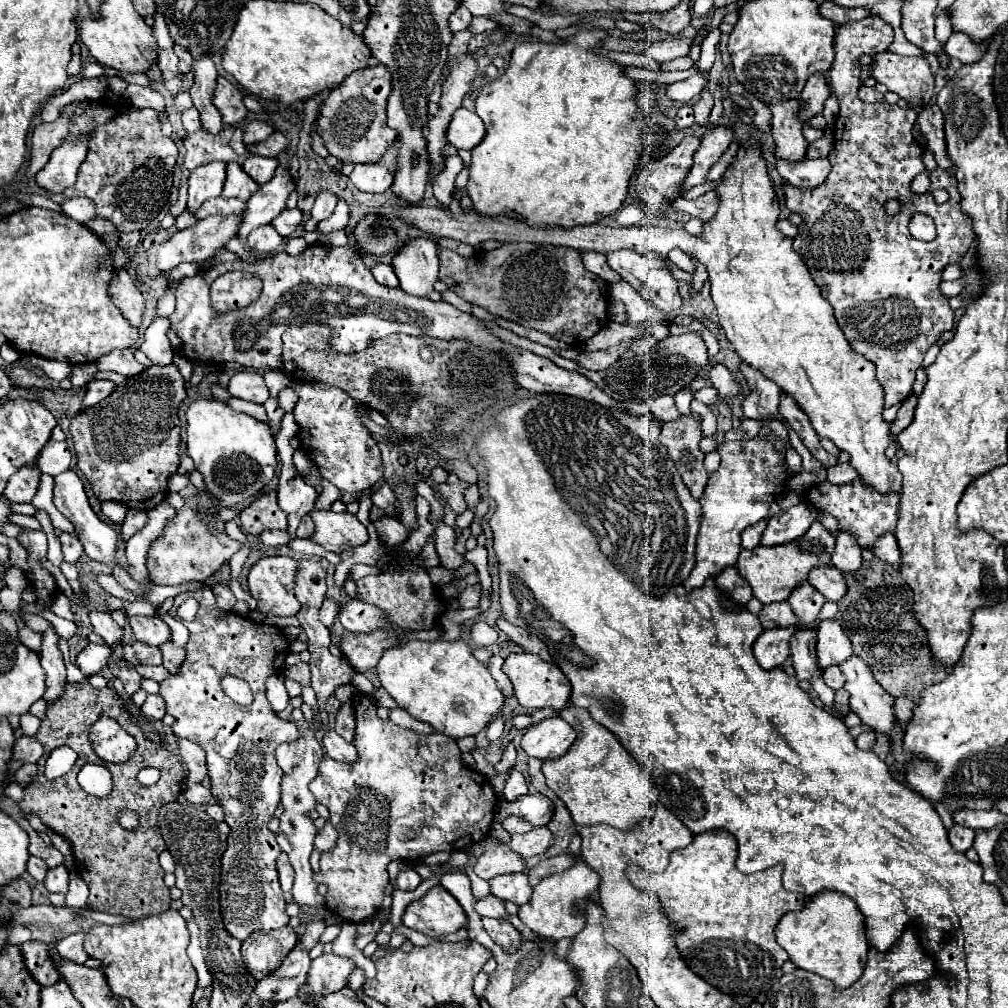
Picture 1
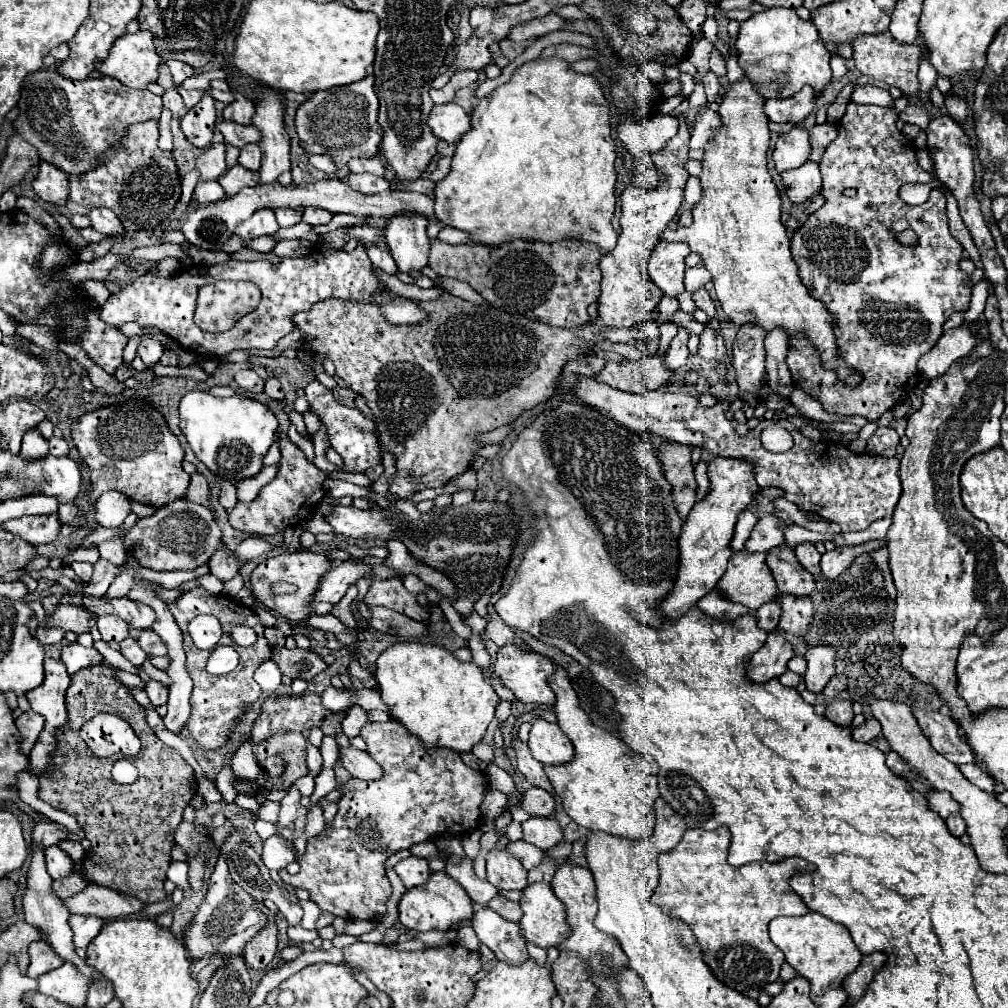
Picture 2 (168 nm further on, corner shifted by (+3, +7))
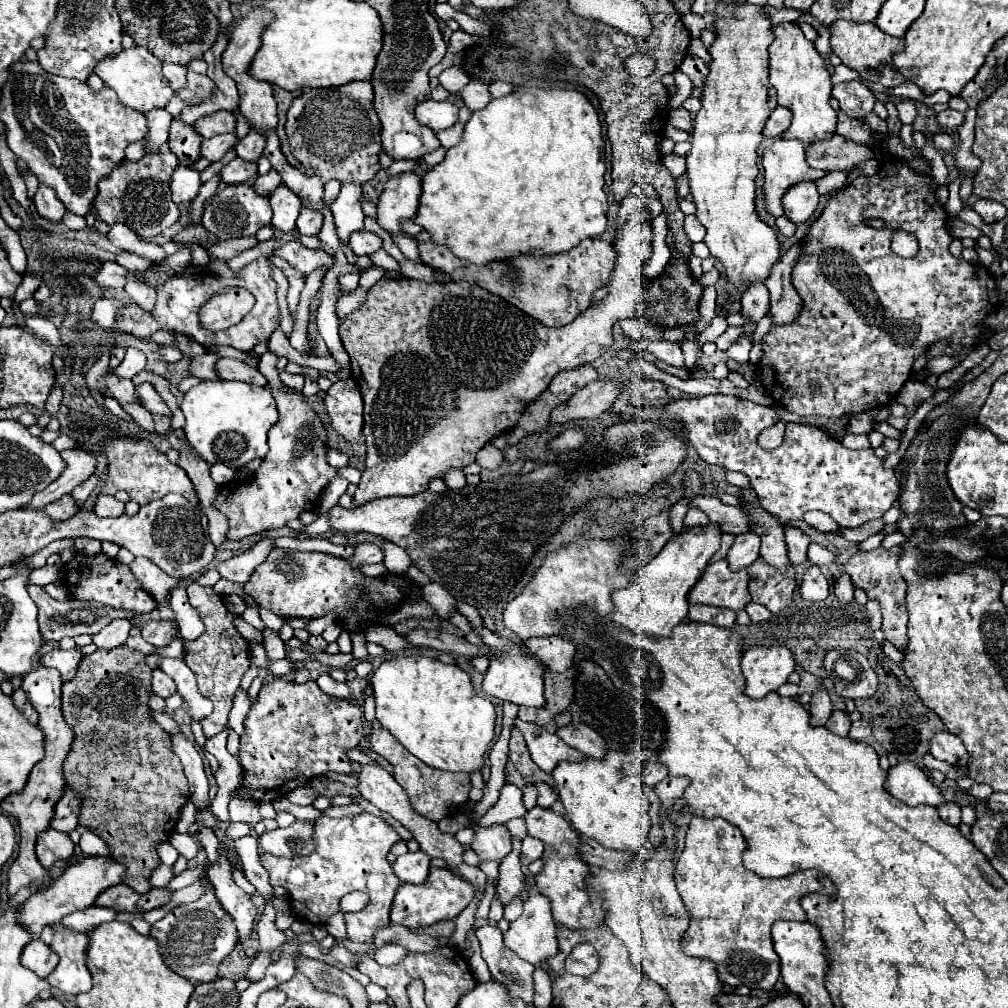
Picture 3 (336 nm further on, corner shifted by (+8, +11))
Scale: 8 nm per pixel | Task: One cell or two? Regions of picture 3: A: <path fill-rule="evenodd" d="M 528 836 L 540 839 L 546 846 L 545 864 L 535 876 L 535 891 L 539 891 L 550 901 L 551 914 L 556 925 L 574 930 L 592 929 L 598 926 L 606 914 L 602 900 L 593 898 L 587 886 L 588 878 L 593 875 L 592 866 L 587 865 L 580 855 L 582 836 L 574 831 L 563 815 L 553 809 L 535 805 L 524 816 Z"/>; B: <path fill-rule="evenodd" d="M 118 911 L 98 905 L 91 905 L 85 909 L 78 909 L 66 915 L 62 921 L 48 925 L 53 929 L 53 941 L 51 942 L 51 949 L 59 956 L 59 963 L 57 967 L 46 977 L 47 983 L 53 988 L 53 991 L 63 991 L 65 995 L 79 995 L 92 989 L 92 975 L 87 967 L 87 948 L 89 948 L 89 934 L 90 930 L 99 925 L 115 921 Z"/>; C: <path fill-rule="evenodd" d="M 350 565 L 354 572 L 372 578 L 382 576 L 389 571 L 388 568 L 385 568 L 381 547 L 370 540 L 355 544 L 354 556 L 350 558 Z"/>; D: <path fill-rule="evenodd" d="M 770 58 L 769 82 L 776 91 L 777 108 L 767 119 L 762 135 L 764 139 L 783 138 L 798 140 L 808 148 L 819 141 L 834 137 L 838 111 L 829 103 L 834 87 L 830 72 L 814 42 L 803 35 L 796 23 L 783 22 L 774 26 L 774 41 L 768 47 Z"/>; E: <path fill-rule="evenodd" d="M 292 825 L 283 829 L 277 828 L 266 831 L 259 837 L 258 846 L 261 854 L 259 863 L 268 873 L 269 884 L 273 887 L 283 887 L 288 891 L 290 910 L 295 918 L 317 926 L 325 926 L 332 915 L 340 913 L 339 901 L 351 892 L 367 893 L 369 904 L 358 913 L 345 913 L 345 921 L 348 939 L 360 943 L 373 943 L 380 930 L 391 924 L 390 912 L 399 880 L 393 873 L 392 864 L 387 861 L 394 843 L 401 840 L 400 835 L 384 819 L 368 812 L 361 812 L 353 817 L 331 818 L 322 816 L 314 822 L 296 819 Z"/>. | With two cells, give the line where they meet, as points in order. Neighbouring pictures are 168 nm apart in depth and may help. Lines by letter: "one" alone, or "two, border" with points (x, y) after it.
A: one
B: two, border (61, 923), (74, 931), (88, 931)
C: two, border (383, 563), (364, 563), (358, 568), (359, 571)
D: two, border (778, 106), (784, 106), (791, 115), (790, 123), (780, 137)
E: two, border (314, 822), (314, 847), (306, 856), (284, 857), (271, 852), (261, 852)

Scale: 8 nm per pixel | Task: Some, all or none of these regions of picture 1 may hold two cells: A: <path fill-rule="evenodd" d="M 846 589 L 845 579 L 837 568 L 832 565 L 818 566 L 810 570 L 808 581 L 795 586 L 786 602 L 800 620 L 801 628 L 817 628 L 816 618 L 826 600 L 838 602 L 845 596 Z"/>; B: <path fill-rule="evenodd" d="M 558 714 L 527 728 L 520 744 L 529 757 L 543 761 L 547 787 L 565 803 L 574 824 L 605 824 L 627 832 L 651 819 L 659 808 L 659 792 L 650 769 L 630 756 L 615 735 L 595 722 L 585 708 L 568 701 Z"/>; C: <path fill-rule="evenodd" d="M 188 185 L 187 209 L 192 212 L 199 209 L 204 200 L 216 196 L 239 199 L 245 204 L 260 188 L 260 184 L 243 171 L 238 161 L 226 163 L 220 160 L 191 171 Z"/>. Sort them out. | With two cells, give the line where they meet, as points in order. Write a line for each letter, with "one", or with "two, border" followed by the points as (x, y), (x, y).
A: two, border (808, 580), (817, 590), (826, 599)
B: two, border (558, 716), (572, 728), (576, 736), (564, 754), (554, 759), (543, 761)
C: two, border (226, 163), (225, 179), (221, 195)

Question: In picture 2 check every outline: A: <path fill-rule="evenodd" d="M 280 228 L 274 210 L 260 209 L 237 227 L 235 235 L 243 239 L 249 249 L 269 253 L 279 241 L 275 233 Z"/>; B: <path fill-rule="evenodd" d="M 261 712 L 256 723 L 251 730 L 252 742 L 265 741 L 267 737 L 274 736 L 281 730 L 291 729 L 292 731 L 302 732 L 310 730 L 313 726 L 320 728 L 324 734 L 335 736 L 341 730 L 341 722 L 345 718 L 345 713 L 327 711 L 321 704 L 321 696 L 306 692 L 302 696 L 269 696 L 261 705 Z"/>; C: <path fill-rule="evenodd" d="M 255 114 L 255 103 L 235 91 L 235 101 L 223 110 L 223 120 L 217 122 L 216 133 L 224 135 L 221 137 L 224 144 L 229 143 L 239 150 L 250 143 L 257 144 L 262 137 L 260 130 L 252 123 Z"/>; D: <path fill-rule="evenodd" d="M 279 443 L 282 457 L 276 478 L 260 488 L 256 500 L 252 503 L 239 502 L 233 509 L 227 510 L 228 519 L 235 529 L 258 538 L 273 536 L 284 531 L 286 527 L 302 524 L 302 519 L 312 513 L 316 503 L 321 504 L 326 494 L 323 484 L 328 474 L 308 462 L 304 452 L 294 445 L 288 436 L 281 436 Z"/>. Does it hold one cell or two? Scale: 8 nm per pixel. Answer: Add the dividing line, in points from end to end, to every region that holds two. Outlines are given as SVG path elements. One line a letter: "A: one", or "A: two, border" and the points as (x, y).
A: two, border (274, 236), (271, 234), (257, 236), (245, 242)
B: one
C: two, border (223, 120), (233, 120), (244, 125), (253, 124)
D: one

